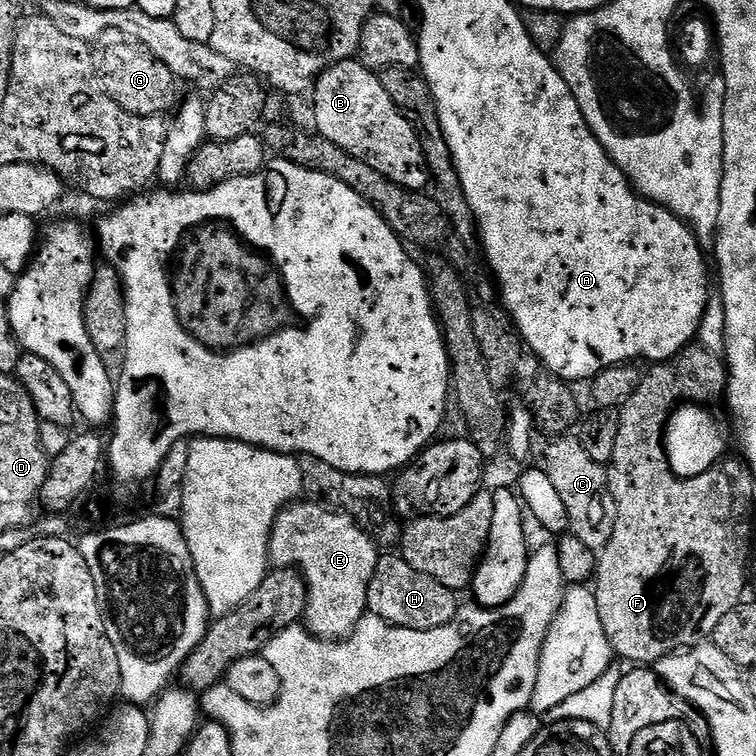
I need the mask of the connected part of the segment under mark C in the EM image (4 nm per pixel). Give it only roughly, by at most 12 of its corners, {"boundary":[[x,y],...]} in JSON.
{"boundary":[[575,435],[547,442],[542,467],[568,532],[599,554],[616,503],[608,469]]}

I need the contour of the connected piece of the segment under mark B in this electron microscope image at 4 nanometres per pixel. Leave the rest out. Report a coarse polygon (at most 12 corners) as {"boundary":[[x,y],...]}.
{"boundary":[[379,75],[316,80],[319,135],[411,192],[429,187],[414,126]]}

